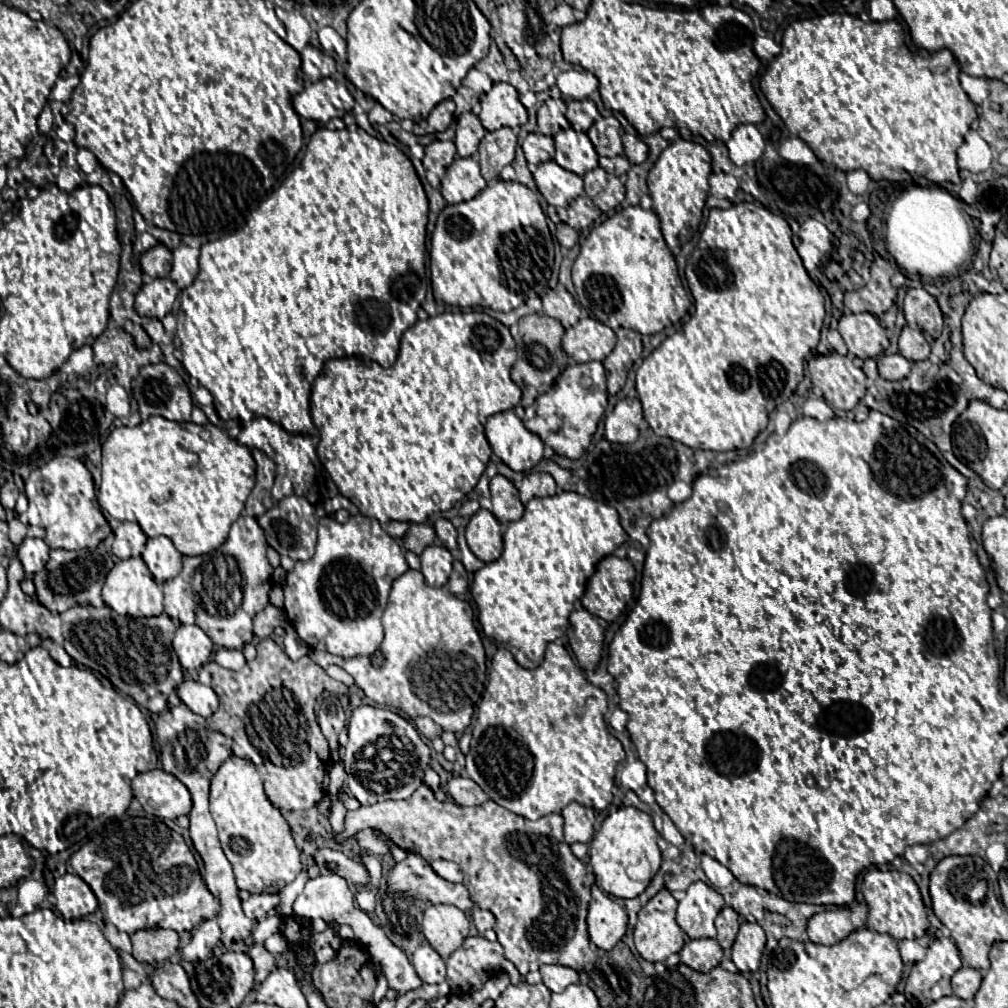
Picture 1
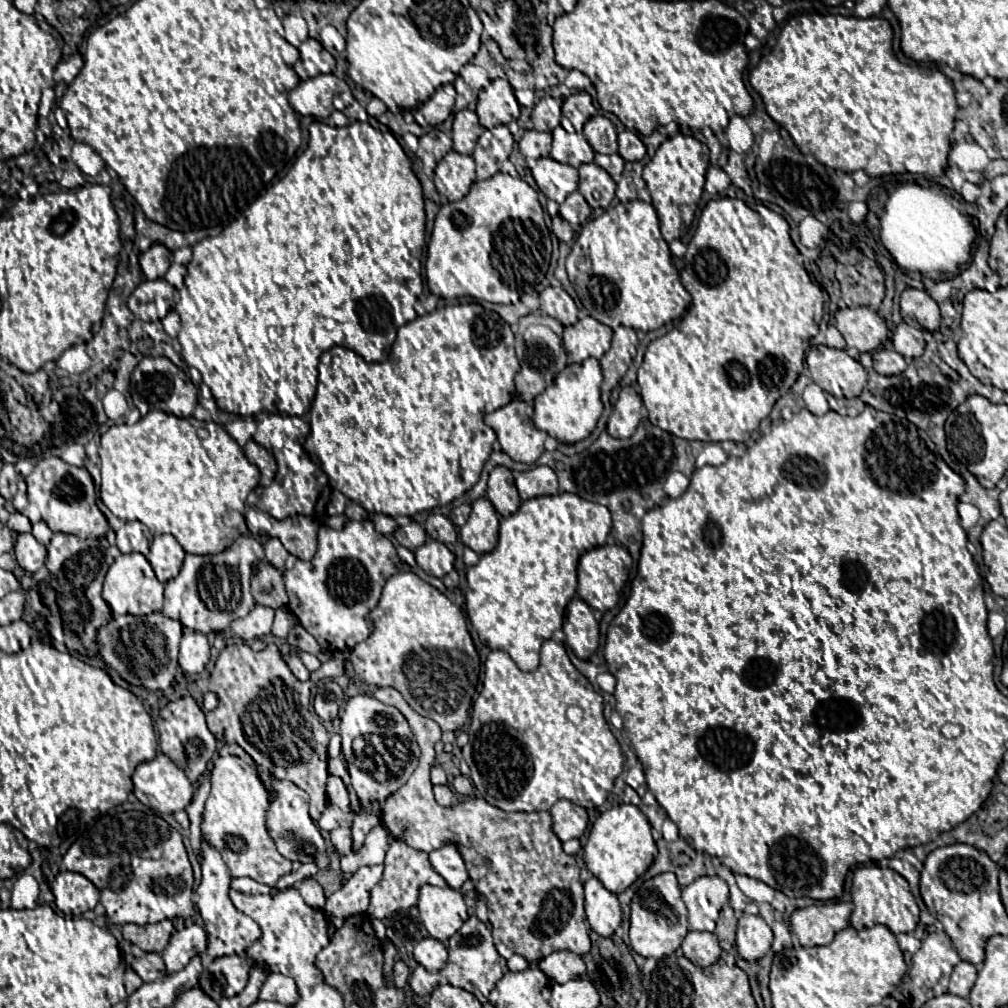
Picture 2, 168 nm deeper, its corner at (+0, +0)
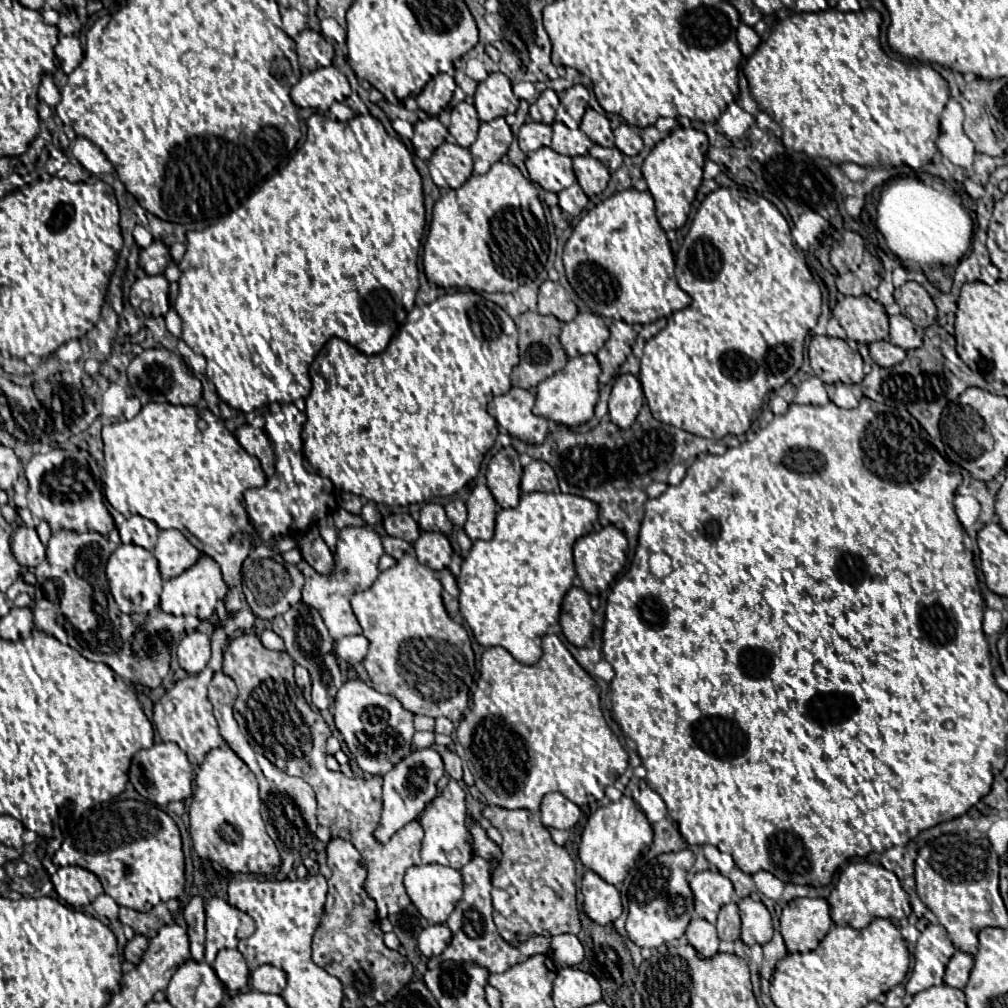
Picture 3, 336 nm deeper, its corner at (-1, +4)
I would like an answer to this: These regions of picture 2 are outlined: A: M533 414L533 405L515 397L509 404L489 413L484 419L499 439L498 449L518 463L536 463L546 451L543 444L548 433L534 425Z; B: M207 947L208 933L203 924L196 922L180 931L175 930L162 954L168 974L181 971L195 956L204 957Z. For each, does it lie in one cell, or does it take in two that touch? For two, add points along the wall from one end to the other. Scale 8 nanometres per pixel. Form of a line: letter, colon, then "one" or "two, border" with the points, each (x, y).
A: one
B: one

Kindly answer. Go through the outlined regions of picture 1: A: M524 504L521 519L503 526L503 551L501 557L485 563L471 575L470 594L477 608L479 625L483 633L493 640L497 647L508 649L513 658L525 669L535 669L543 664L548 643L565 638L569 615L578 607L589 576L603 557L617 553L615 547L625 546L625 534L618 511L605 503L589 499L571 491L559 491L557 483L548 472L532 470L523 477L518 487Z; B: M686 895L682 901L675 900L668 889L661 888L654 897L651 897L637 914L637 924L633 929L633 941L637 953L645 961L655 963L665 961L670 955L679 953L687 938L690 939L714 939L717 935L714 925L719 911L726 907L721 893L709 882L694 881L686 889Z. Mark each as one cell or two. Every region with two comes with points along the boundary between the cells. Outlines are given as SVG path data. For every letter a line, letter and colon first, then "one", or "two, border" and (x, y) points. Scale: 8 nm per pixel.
A: two, border (558, 490), (555, 494), (549, 496), (531, 498), (524, 504)
B: two, border (678, 903), (675, 910), (675, 920), (687, 937)

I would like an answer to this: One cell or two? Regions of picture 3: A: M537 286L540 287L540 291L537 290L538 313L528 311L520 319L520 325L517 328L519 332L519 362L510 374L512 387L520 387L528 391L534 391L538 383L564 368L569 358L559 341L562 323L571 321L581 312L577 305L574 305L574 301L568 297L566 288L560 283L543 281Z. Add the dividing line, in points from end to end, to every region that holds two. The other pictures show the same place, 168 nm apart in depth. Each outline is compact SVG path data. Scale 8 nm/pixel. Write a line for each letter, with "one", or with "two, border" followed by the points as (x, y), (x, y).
A: two, border (538, 313), (553, 314), (562, 322)

